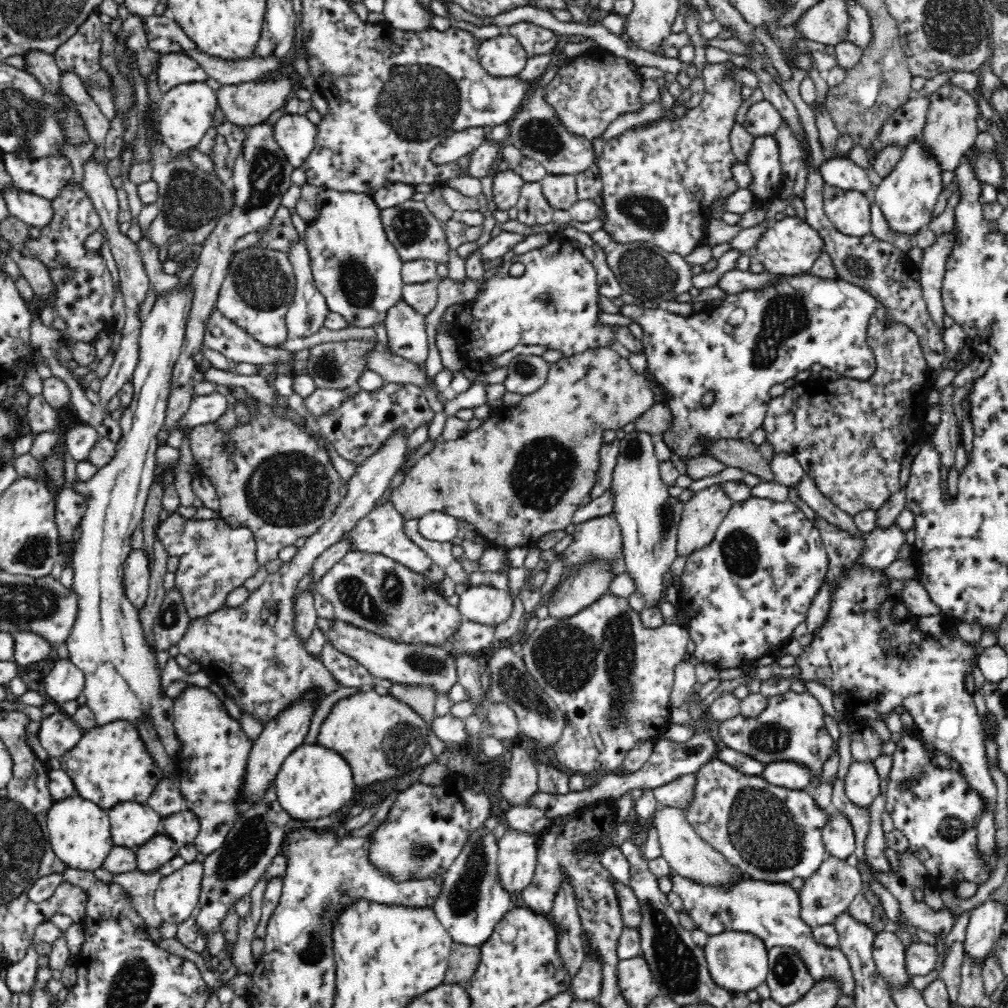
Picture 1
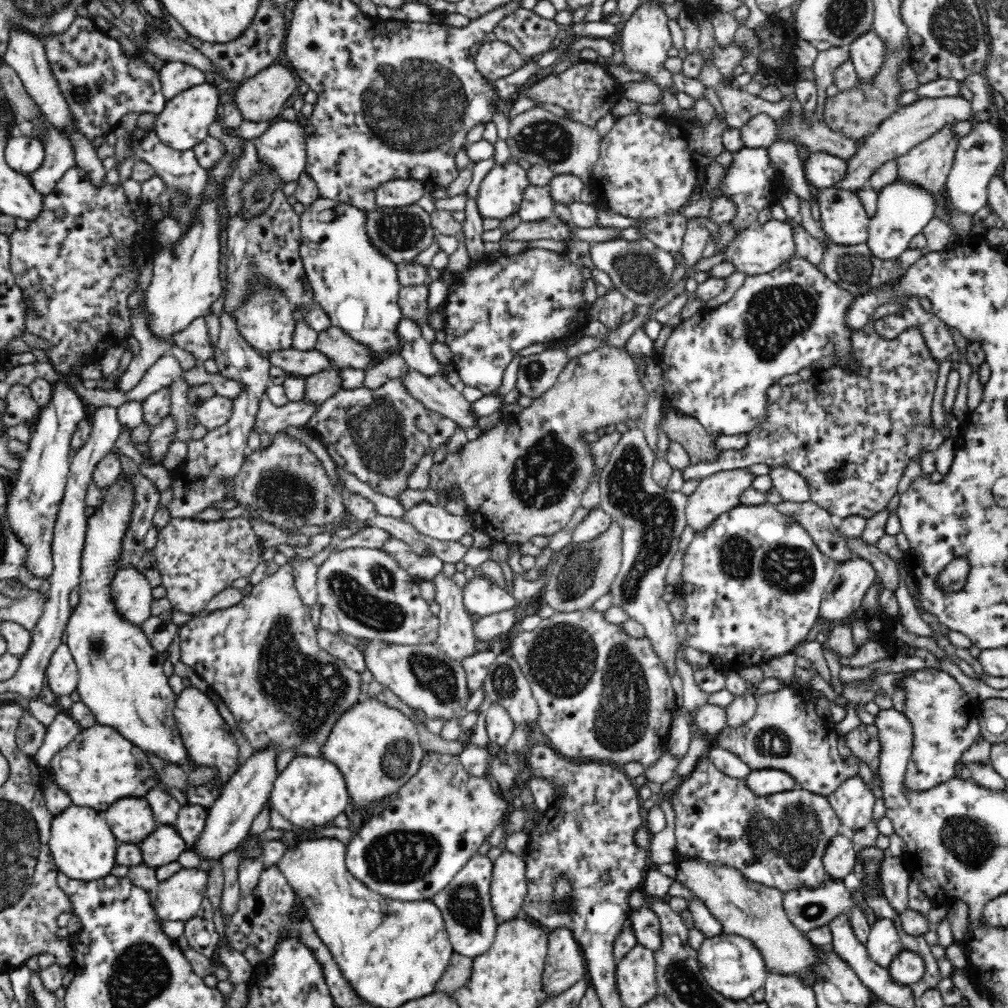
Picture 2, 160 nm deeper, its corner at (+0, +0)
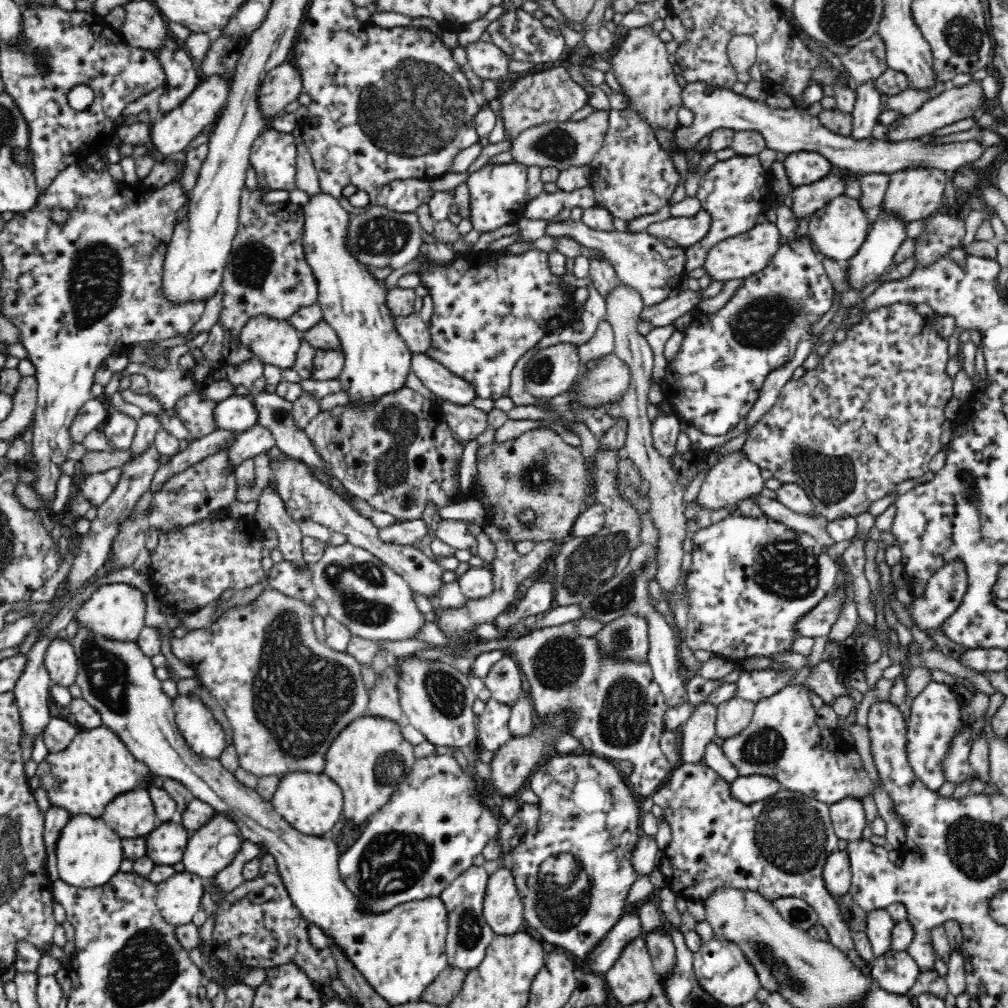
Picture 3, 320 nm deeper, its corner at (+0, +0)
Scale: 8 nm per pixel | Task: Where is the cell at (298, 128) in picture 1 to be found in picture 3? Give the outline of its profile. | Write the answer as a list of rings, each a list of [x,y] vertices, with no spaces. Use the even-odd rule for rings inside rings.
[[[267,128],[253,142],[249,156],[258,186],[290,192],[296,186],[296,145],[290,133]]]

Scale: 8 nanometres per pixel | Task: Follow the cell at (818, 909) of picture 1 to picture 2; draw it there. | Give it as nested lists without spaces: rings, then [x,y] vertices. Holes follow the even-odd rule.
[[[832,878],[813,889],[785,892],[782,902],[790,922],[804,933],[826,926],[840,912],[853,908],[848,888]]]

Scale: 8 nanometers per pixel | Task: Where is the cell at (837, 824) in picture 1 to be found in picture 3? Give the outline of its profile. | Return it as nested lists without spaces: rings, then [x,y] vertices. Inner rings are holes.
[[[836,850],[829,854],[823,868],[824,884],[828,892],[834,898],[849,894],[851,878],[852,869],[846,850]]]

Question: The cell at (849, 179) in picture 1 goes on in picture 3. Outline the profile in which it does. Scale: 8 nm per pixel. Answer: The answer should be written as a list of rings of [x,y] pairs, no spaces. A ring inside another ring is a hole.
[[[792,152],[783,163],[785,176],[794,187],[812,184],[830,174],[831,162],[817,152]]]

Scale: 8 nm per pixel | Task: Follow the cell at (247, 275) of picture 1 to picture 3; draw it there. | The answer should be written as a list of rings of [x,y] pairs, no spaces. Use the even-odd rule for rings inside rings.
[[[258,315],[243,326],[239,340],[264,365],[286,370],[294,366],[303,332],[293,328],[286,319]]]

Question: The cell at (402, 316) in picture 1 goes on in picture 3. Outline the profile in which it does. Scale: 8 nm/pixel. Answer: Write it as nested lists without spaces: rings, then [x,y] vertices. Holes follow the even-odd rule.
[[[424,353],[412,355],[411,371],[439,400],[464,406],[472,405],[478,397],[475,388],[467,379],[452,374],[444,365]]]

